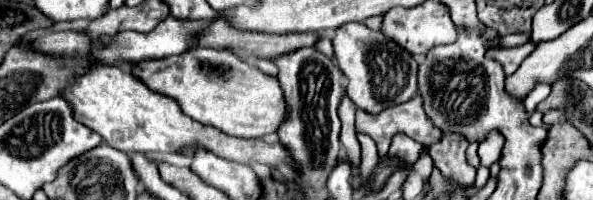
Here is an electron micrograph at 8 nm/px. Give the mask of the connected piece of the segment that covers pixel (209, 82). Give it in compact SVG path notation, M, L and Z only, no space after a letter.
M190 49L182 55L166 59L138 61L130 71L154 93L174 99L182 113L194 121L216 127L232 137L256 139L276 133L282 117L286 117L286 105L278 79L248 67L244 61L226 51Z

